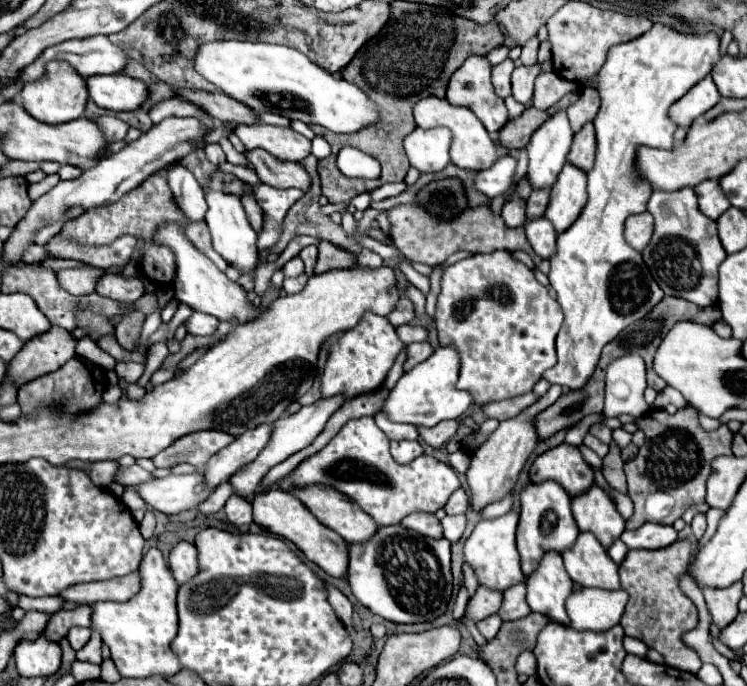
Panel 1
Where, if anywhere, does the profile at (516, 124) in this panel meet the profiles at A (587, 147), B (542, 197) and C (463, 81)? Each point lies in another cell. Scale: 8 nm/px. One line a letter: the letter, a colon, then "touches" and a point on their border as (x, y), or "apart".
A: apart
B: apart
C: touches (501, 127)

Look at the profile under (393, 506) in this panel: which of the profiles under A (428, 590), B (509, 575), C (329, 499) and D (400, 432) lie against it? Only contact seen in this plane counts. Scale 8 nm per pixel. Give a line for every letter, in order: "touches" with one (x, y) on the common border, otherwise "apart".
A: touches (389, 525)
B: apart
C: touches (345, 496)
D: touches (381, 429)

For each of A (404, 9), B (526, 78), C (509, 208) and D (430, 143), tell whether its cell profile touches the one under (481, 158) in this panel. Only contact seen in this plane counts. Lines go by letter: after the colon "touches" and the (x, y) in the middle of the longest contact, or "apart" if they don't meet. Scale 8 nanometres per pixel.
A: touches (418, 100)
B: apart
C: apart
D: touches (446, 129)

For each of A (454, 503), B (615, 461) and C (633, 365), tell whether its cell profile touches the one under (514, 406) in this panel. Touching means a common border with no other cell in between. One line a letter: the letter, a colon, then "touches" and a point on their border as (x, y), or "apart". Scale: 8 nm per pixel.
A: apart
B: apart
C: apart

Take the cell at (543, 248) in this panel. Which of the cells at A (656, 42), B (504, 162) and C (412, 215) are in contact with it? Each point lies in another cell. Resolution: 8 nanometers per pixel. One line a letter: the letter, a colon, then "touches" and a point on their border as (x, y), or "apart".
A: touches (555, 246)
B: apart
C: touches (531, 245)

